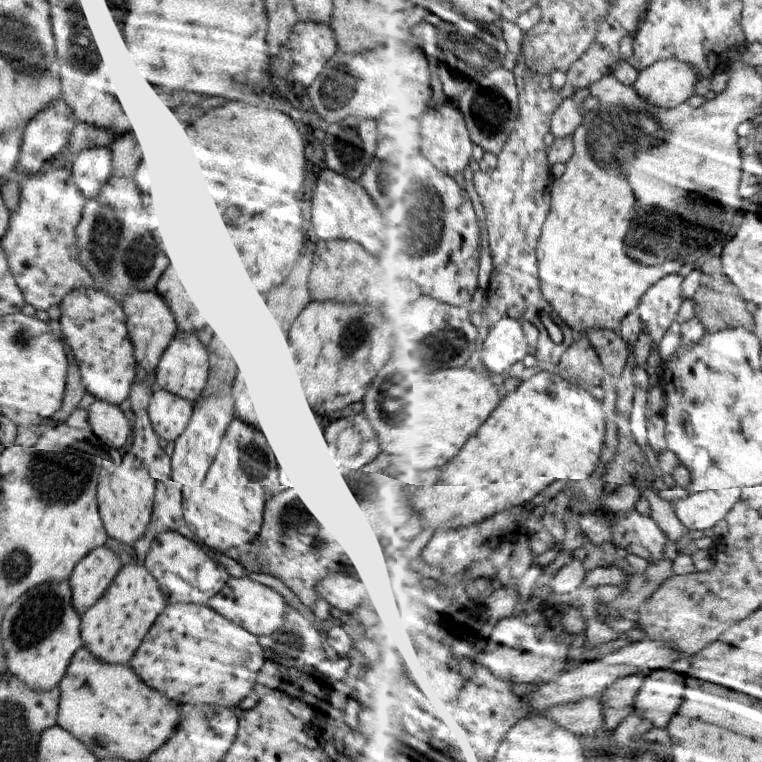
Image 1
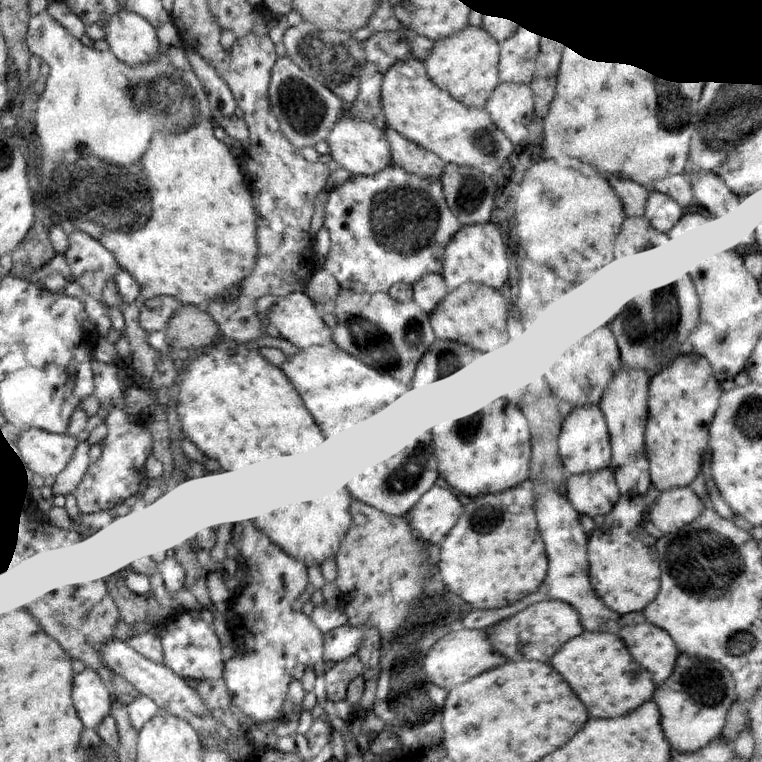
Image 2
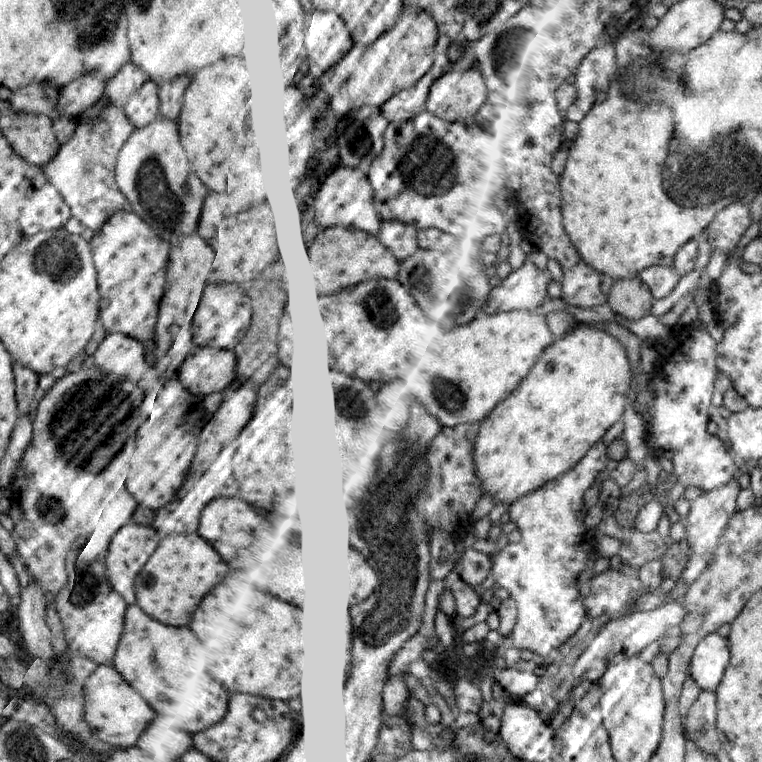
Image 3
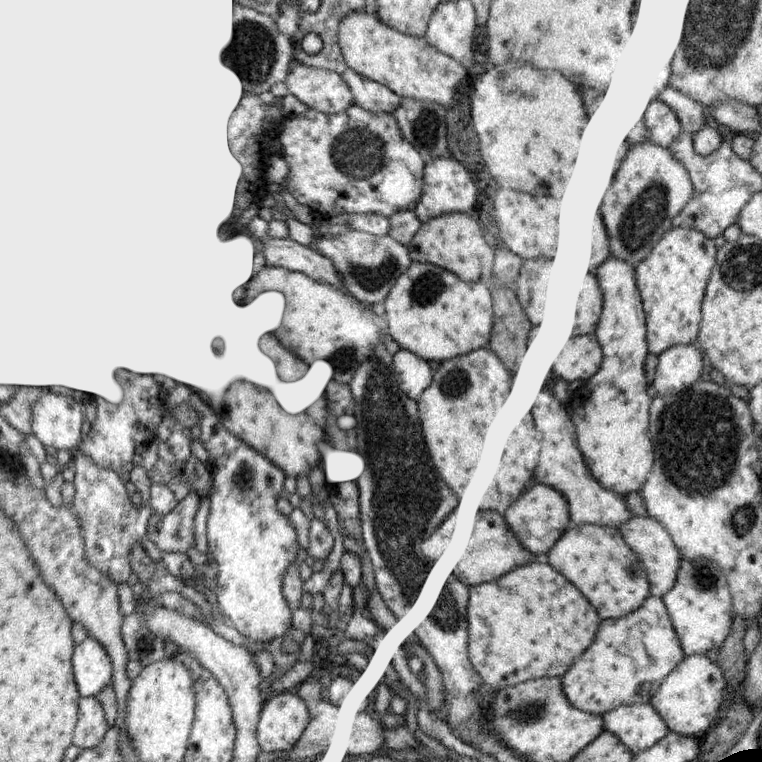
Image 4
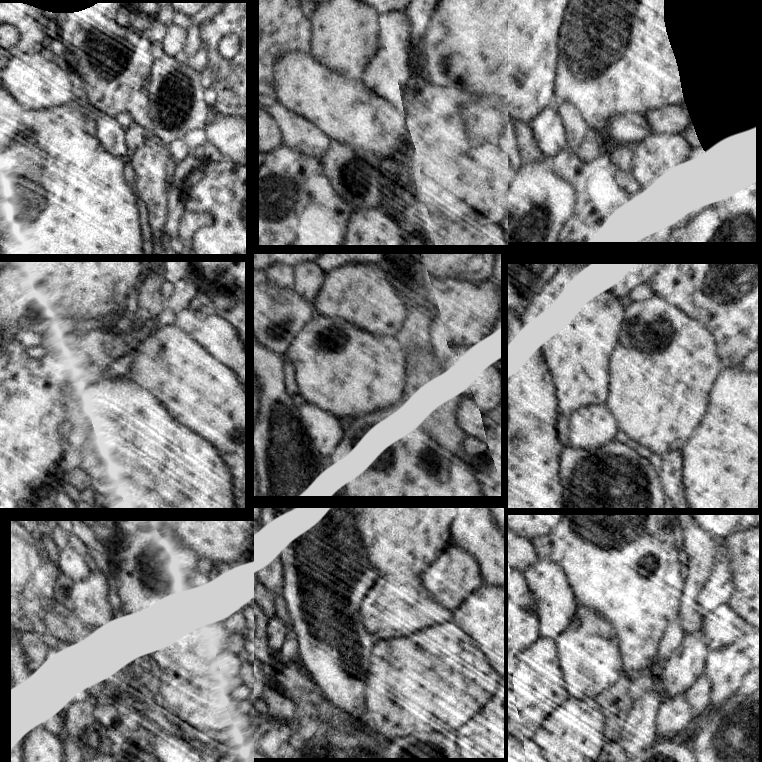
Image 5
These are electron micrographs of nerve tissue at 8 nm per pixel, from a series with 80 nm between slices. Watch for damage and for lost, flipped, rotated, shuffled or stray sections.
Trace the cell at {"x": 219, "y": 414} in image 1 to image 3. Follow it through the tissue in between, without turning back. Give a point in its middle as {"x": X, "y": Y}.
{"x": 209, "y": 478}

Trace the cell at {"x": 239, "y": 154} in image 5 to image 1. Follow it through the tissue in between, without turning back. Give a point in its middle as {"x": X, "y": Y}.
{"x": 446, "y": 140}

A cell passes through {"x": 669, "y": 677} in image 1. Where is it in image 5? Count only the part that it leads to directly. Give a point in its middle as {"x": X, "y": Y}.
{"x": 44, "y": 754}

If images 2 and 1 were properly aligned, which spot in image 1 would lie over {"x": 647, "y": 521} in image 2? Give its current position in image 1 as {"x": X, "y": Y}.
{"x": 128, "y": 440}

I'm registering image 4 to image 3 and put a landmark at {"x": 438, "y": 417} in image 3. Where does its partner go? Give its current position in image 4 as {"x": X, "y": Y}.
{"x": 360, "y": 376}

